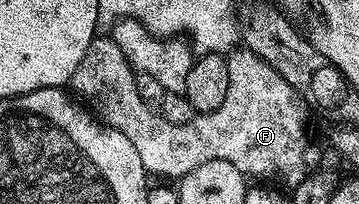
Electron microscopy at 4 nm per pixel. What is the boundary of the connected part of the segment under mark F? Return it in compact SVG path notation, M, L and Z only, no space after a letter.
M97 35L93 38L89 43L89 51L85 51L81 63L77 63L77 71L71 77L69 85L70 88L75 88L74 96L86 102L98 120L110 129L121 131L121 135L125 135L125 139L133 143L133 148L137 150L137 155L141 155L141 163L148 174L160 173L163 177L181 179L189 171L193 171L193 167L201 167L201 163L224 161L233 163L233 167L237 167L237 171L241 171L248 178L268 177L266 180L271 183L284 181L288 187L298 185L305 176L302 152L309 144L309 138L303 130L303 119L299 115L300 102L293 96L291 84L273 67L269 67L269 63L260 59L252 49L236 48L227 57L227 62L229 63L229 91L225 91L225 103L221 103L217 111L198 114L184 125L169 123L162 113L152 106L151 110L143 102L142 95L135 90L135 80L137 80L135 70L125 59L121 47L117 47L117 43L109 35Z

